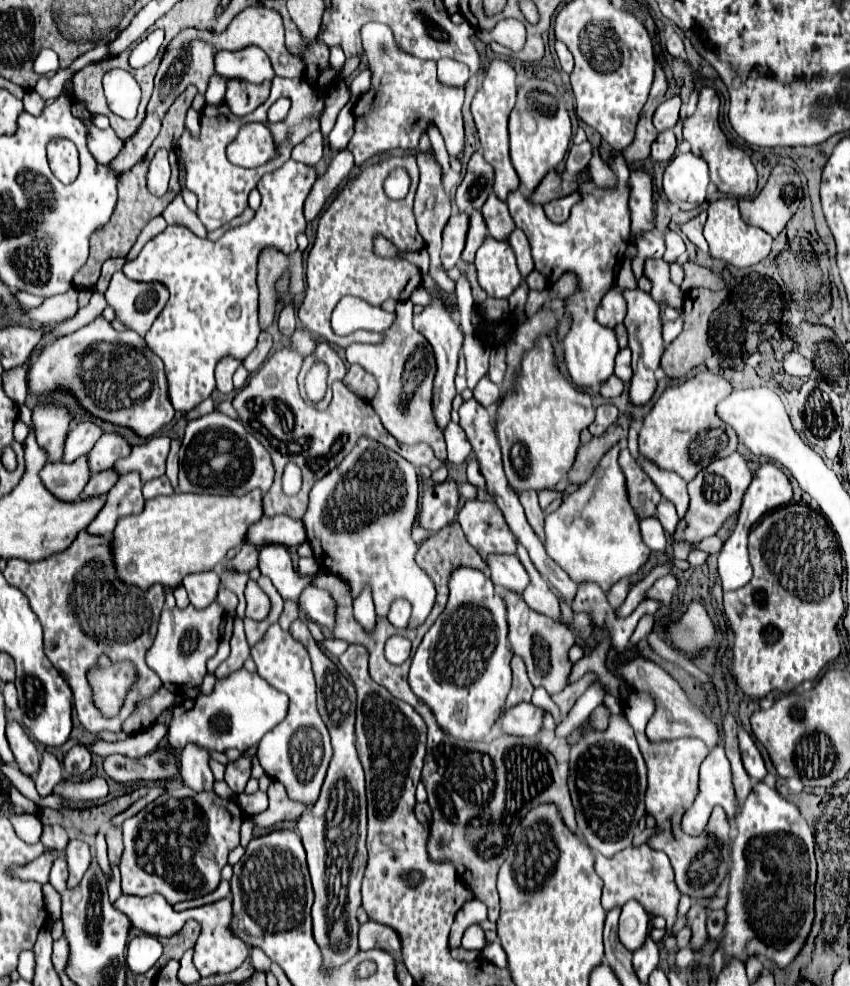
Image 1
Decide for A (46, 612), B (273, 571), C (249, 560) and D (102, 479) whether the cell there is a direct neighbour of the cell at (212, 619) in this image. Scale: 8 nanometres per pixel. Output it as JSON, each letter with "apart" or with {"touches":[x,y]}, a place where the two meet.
{"A":{"touches":[151,646]},"B":"apart","C":"apart","D":"apart"}

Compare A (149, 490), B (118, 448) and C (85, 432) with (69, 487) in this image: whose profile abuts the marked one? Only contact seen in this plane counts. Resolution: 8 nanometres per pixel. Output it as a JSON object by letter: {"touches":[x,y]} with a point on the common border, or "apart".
{"A":"apart","B":{"touches":[89,464]},"C":{"touches":[75,460]}}

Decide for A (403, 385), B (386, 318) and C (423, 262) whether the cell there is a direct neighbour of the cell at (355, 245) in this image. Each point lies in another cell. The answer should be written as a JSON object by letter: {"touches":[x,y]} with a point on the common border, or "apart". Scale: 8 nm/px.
{"A":{"touches":[366,343]},"B":{"touches":[335,306]},"C":{"touches":[411,260]}}

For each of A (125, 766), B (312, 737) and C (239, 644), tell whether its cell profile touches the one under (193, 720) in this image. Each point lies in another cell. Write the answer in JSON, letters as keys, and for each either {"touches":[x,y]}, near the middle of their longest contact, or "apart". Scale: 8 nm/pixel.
{"A":{"touches":[171,748]},"B":{"touches":[279,691]},"C":{"touches":[230,675]}}

